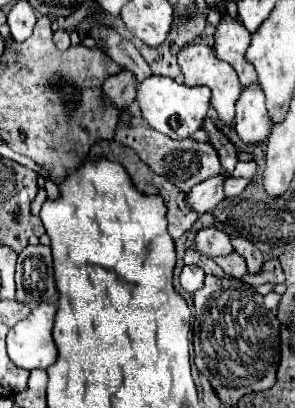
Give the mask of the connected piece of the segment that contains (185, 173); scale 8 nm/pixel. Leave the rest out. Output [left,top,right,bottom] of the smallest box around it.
[116,122,222,192]

